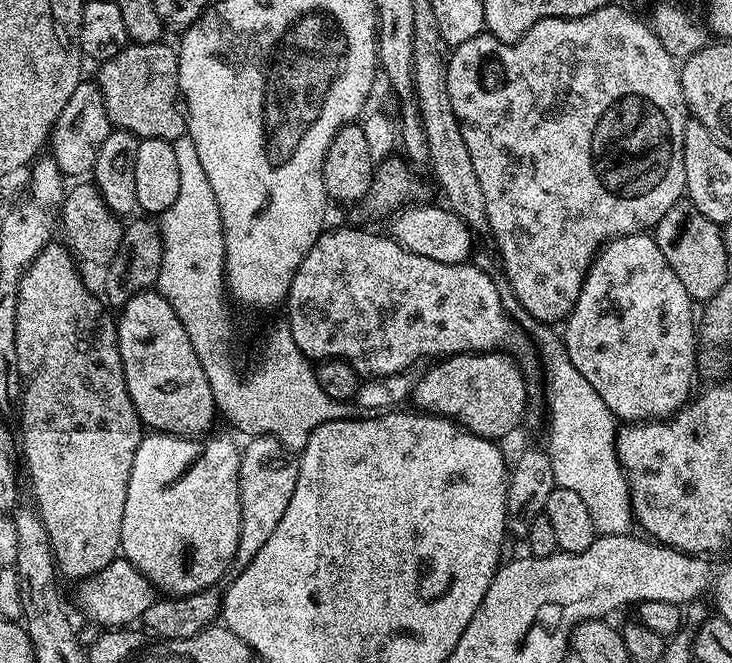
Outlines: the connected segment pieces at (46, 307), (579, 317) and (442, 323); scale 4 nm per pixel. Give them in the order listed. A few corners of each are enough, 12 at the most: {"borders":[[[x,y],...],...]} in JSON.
{"borders":[[[49,244],[18,438],[56,571],[117,559],[146,432],[117,321]],[[655,235],[596,254],[562,324],[620,422],[693,395],[694,301]],[[321,231],[288,317],[313,362],[360,378],[507,349],[472,262]]]}

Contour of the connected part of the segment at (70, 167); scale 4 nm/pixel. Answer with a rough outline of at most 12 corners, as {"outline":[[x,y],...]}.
{"outline":[[81,82],[52,128],[50,159],[87,177],[113,130],[100,88]]}

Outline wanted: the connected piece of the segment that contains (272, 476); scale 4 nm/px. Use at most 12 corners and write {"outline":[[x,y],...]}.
{"outline":[[272,436],[240,454],[237,569],[282,522],[298,463]]}

